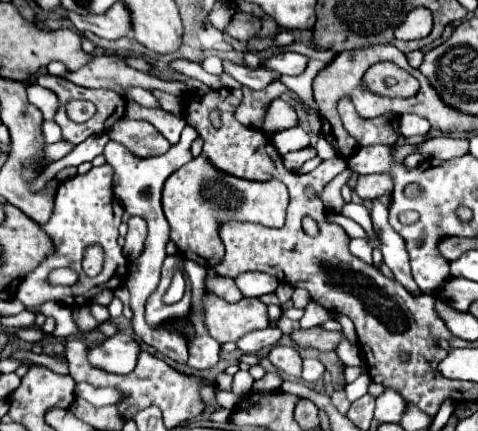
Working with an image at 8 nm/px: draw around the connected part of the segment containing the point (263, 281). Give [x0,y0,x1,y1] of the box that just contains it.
[235,272,279,297]

